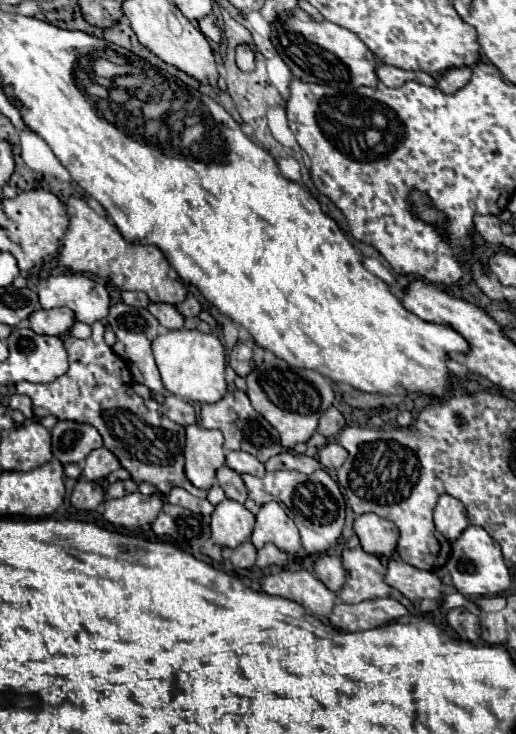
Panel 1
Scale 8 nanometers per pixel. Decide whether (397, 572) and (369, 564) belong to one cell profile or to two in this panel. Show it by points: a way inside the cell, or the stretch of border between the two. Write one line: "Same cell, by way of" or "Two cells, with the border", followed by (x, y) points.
Two cells, with the border (386, 563), (387, 571), (384, 577), (385, 582), (388, 585), (390, 585), (390, 587), (397, 589), (405, 598), (409, 599), (409, 602), (413, 604)

